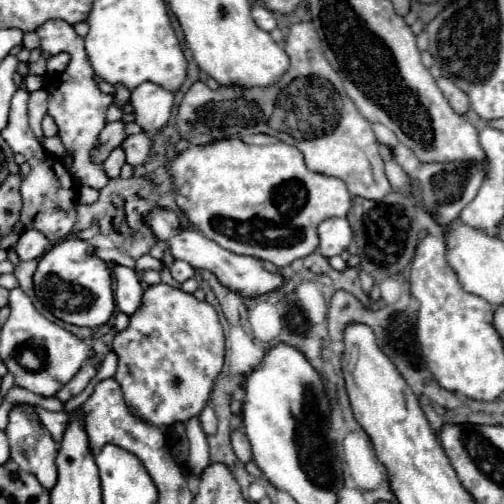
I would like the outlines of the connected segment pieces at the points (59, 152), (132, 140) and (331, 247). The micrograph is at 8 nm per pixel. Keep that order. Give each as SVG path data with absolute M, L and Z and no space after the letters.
M44 137L44 143L42 145L44 145L44 149L48 153L52 153L56 157L62 157L64 155L64 145L62 145L62 141L58 137Z
M138 133L138 135L128 135L122 145L120 145L126 153L126 163L128 165L144 165L146 159L150 157L150 147L152 147L152 139L146 133Z
M326 219L320 227L320 245L318 253L324 257L334 257L340 255L350 243L352 243L352 229L348 225L348 219Z

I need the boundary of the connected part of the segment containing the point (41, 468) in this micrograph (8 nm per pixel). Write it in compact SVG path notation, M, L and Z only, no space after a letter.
M16 405L10 411L10 421L4 431L10 439L10 451L12 451L12 461L20 465L20 469L32 473L48 491L56 485L56 453L58 445L50 437L50 433L42 427L40 417L36 413L34 405Z

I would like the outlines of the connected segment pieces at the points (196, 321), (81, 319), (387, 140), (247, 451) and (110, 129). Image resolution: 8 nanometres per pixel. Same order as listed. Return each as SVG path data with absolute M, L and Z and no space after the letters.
M166 283L152 285L144 291L142 307L130 317L126 331L116 333L114 351L118 353L116 381L120 383L130 411L142 421L156 427L170 427L184 423L190 417L198 417L206 407L216 377L224 365L224 333L218 321L218 313L206 301L198 301L194 295L174 289Z
M76 235L62 239L42 255L34 273L34 291L54 317L78 327L92 329L108 323L116 307L108 263L94 255L94 247L88 241L78 239Z
M376 123L376 125L372 125L372 129L374 129L374 135L376 135L376 139L378 139L380 143L384 143L384 145L392 145L392 147L396 147L396 145L400 143L398 137L396 137L386 125Z
M234 431L234 433L232 433L232 447L234 447L236 457L238 457L242 463L250 463L250 461L252 461L250 441L248 441L248 437L246 437L242 431Z
M122 121L108 123L108 125L102 129L102 133L100 133L100 137L98 137L98 143L96 143L96 147L92 149L92 153L90 153L92 161L94 161L94 163L104 163L106 157L120 145L120 141L122 141L124 137L126 137L126 135L124 135L124 123L122 123Z

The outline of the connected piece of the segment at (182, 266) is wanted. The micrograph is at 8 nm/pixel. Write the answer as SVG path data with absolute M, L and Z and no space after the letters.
M174 261L174 265L170 267L170 273L172 273L172 277L174 277L176 281L180 281L180 283L196 275L196 271L192 269L192 265L188 265L186 261Z

